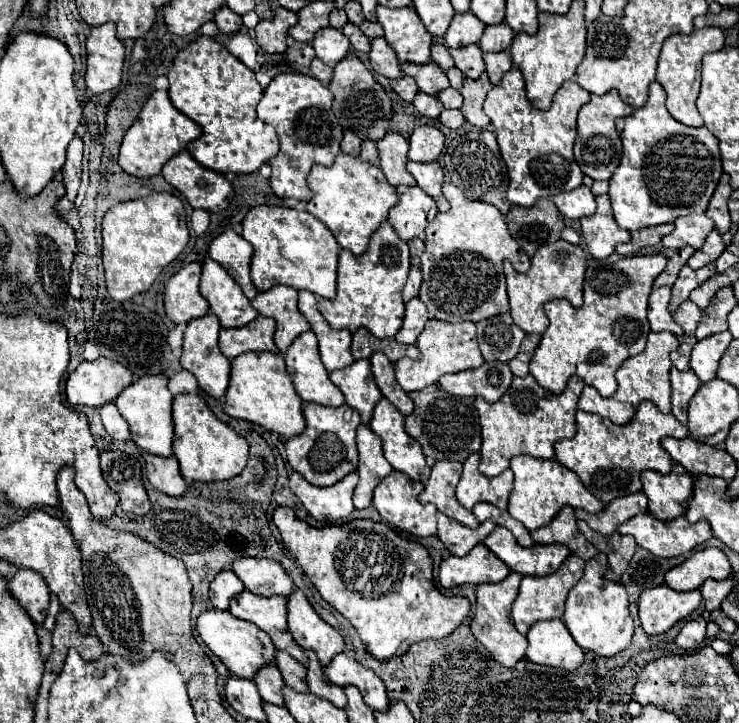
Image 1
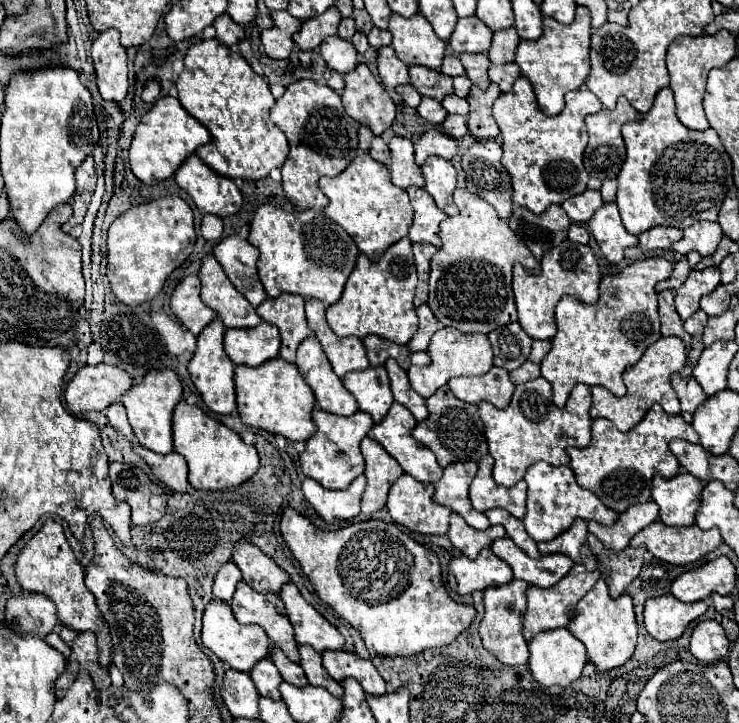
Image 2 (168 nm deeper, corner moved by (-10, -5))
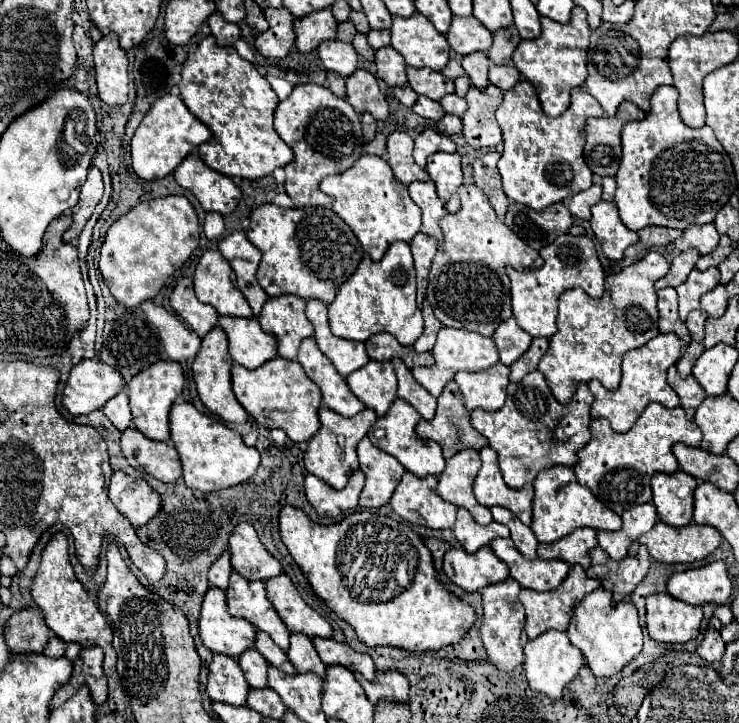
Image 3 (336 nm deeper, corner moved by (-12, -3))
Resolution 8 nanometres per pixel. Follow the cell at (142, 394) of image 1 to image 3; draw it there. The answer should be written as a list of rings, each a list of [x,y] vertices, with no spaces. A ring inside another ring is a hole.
[[[162,360],[152,364],[150,368],[142,370],[128,382],[128,396],[130,396],[130,408],[132,408],[132,420],[134,426],[148,438],[168,442],[170,440],[170,428],[168,428],[168,412],[172,402],[180,396],[184,388],[184,374],[182,366],[172,360]]]

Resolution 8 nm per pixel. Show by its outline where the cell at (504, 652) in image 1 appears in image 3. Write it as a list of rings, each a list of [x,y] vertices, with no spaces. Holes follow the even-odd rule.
[[[512,578],[498,584],[490,584],[482,590],[482,606],[484,606],[482,628],[480,628],[482,642],[488,652],[488,660],[498,670],[504,670],[504,672],[510,672],[524,662],[524,652],[520,646],[520,634],[524,628],[524,606],[520,606],[520,600],[518,600],[520,590],[522,590],[520,584]]]

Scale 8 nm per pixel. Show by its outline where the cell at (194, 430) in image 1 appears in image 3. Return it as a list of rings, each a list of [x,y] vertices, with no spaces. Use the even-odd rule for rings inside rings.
[[[178,402],[170,408],[170,436],[180,454],[186,486],[200,492],[222,490],[246,482],[260,466],[260,452],[256,448],[248,448],[238,432],[230,430],[220,420],[198,412],[188,402]]]

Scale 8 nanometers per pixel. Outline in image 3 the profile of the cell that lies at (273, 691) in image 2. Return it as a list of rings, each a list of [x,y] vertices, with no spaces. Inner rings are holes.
[[[250,648],[244,654],[240,654],[238,664],[240,664],[240,668],[242,668],[244,676],[246,676],[246,682],[252,688],[264,688],[266,686],[266,670],[268,670],[268,664],[258,654],[258,650]]]

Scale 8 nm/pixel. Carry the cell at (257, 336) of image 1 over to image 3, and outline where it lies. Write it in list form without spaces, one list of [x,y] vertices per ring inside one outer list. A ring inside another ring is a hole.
[[[220,316],[218,324],[228,334],[230,356],[236,364],[254,370],[264,362],[276,358],[276,338],[260,328],[258,318]]]

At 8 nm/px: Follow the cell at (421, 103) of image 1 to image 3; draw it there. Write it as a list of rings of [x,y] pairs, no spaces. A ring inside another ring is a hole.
[[[418,96],[418,100],[416,100],[416,104],[412,106],[412,110],[414,110],[418,116],[428,118],[428,120],[434,120],[434,122],[438,122],[438,120],[444,116],[442,106],[440,106],[438,102],[426,98],[426,96]]]

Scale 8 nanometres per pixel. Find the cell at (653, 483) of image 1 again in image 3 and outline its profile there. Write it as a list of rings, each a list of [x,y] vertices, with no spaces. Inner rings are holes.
[[[678,470],[674,474],[654,474],[652,476],[652,502],[658,512],[658,520],[680,528],[692,522],[694,510],[694,490],[698,482]]]

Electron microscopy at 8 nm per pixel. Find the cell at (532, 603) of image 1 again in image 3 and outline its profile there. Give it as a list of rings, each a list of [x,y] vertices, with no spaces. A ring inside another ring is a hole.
[[[578,564],[570,568],[566,580],[556,590],[536,592],[536,590],[524,588],[518,598],[520,598],[520,602],[522,602],[524,610],[526,610],[526,634],[528,634],[528,638],[532,640],[532,638],[540,636],[546,630],[566,630],[568,628],[568,622],[570,622],[570,618],[574,614],[574,608],[580,604],[580,600],[586,594],[594,592],[596,588],[600,588],[600,580],[586,576],[584,568],[578,566]]]

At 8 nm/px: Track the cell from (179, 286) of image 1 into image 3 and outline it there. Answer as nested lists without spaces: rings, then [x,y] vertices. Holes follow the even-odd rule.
[[[190,278],[178,280],[174,292],[170,294],[170,306],[190,324],[190,328],[200,338],[204,338],[218,324],[218,312],[210,304],[198,302]]]

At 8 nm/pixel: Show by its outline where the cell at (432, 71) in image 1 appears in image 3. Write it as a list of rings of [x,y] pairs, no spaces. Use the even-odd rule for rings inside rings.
[[[410,68],[406,70],[408,74],[408,84],[416,94],[428,96],[432,100],[440,100],[446,94],[454,92],[454,82],[444,78],[442,72],[434,72],[428,68]]]

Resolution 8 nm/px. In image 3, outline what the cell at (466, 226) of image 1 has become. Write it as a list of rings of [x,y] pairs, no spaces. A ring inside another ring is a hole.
[[[462,184],[458,188],[462,208],[456,214],[444,214],[440,218],[440,228],[444,232],[444,240],[438,246],[438,252],[434,256],[430,278],[428,278],[428,290],[426,300],[434,308],[434,316],[450,328],[464,328],[474,330],[482,336],[492,336],[500,322],[512,318],[512,306],[510,306],[510,278],[506,276],[506,266],[512,266],[516,270],[520,268],[532,268],[540,260],[538,250],[532,250],[532,246],[524,244],[492,210],[486,194],[474,186],[474,184]]]

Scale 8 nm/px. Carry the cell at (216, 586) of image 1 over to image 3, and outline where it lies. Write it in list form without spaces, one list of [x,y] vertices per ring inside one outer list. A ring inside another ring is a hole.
[[[224,550],[220,554],[220,558],[210,566],[210,572],[208,572],[208,582],[210,586],[216,586],[216,588],[222,588],[226,590],[228,588],[228,576],[232,572],[232,564],[230,564],[230,552]]]

